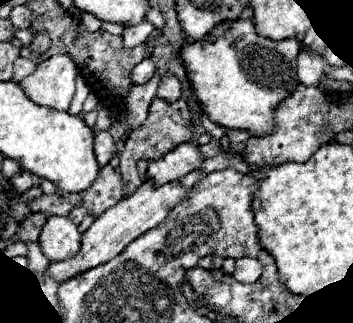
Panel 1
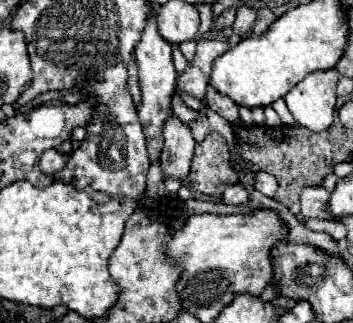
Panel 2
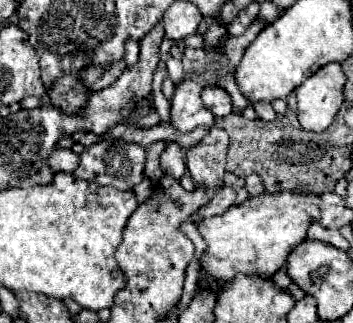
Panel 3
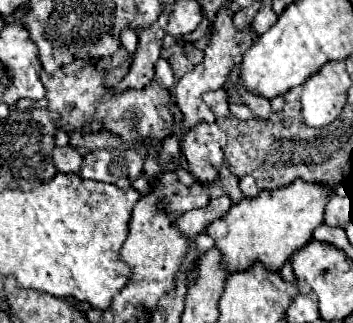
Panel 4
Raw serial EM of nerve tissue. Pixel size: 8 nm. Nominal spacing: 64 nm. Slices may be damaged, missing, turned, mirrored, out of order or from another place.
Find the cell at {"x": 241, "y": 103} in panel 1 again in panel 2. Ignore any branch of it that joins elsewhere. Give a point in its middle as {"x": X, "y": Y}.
{"x": 221, "y": 256}

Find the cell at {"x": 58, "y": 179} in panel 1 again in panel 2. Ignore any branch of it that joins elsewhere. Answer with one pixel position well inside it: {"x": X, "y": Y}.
{"x": 264, "y": 67}

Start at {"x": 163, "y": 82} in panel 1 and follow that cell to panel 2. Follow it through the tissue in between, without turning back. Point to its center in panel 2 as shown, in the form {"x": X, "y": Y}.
{"x": 239, "y": 195}

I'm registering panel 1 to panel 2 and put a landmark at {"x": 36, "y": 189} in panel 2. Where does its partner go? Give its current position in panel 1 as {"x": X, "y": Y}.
{"x": 277, "y": 264}

